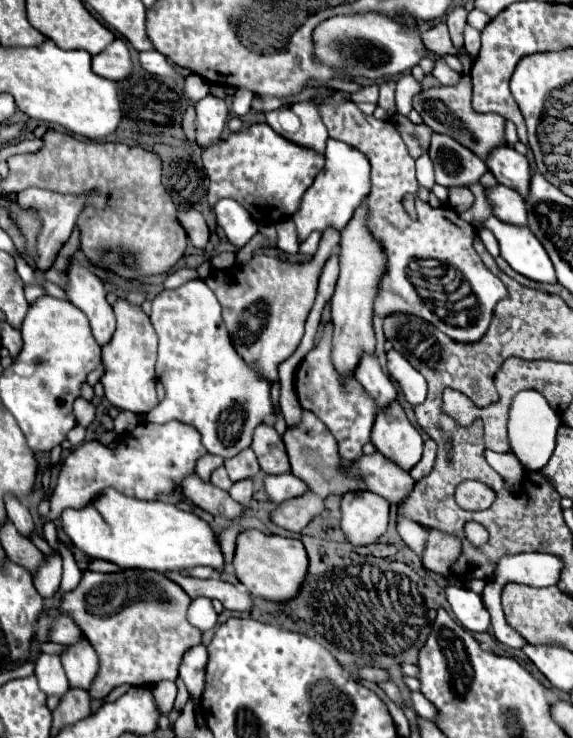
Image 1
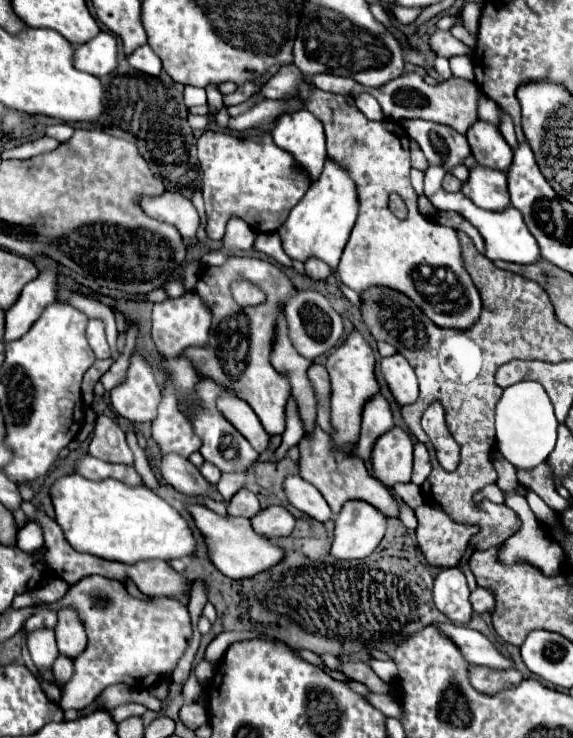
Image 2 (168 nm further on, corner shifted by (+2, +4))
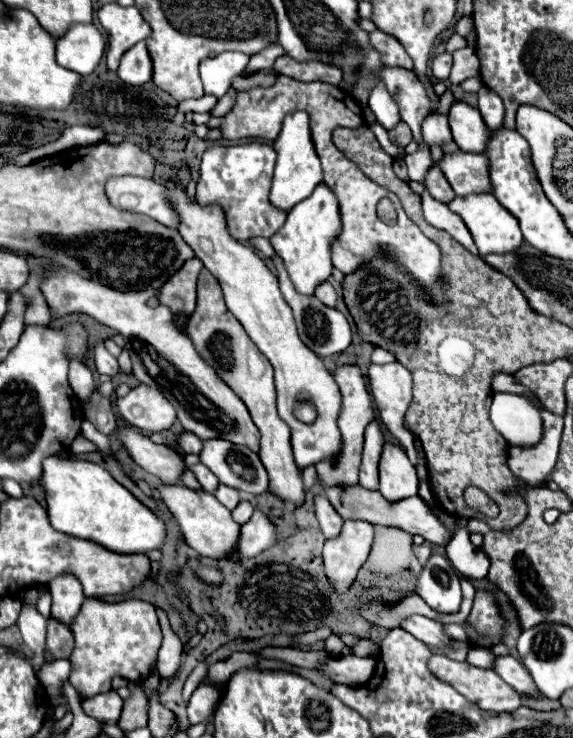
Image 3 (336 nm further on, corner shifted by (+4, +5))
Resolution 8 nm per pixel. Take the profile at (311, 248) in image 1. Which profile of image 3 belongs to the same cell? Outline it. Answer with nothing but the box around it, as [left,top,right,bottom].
[316,281,336,307]

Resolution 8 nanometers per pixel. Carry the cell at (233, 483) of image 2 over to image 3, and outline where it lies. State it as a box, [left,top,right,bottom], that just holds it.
[214,485,240,509]

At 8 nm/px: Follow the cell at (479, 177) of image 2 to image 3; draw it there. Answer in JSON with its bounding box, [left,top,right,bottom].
[440,151,488,197]

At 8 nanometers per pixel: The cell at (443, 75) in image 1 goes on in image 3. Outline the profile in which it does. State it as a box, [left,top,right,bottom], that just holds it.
[432,53,452,81]

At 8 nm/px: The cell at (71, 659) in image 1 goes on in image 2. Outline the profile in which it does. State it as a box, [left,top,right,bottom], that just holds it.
[56,606,86,658]

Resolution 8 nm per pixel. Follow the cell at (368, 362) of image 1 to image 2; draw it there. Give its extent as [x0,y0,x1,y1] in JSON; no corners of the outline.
[356,394,394,462]

